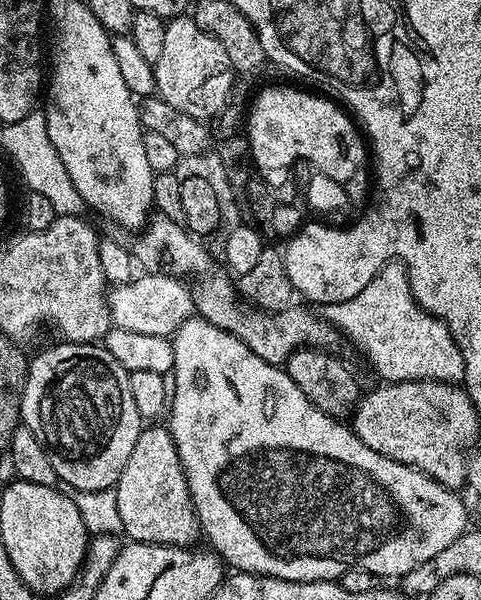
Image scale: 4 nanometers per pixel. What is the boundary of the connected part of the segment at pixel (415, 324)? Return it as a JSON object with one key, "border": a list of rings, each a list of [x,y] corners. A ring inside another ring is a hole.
{"border":[[[399,261],[382,265],[365,289],[348,301],[323,304],[322,315],[368,358],[381,380],[405,383],[429,379],[459,384],[464,378],[462,353],[450,329],[420,308],[410,289],[408,268]]]}

